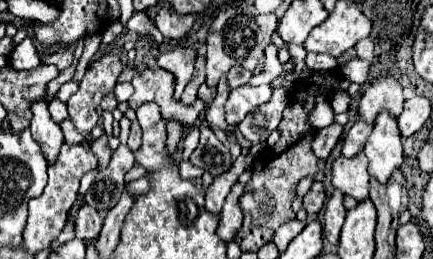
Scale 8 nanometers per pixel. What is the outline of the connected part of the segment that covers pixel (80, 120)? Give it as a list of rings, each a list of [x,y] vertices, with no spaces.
[[[104,55],[102,59],[90,63],[78,91],[66,101],[68,113],[78,131],[92,131],[98,123],[98,105],[104,93],[116,87],[116,77],[122,71],[120,57]]]

